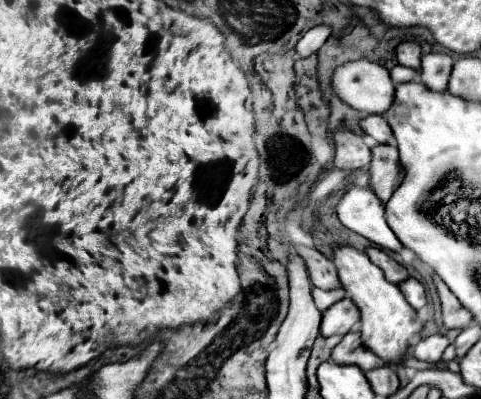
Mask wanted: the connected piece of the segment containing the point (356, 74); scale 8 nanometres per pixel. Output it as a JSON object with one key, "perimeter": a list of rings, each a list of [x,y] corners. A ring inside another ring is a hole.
{"perimeter":[[[355,60],[337,66],[331,74],[331,86],[339,100],[363,114],[385,114],[389,110],[389,104],[393,102],[395,92],[395,84],[391,82],[389,72],[383,66],[369,60]]]}

